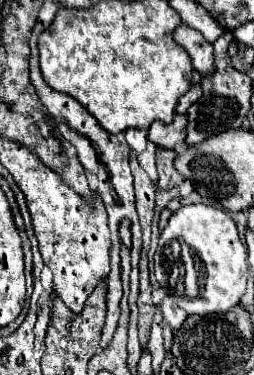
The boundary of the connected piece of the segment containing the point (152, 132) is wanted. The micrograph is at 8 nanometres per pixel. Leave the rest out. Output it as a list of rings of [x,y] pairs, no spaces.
[[[176,114],[172,124],[152,122],[148,130],[148,140],[166,150],[174,150],[178,144],[184,144],[184,138],[186,138],[186,116],[180,114]]]

